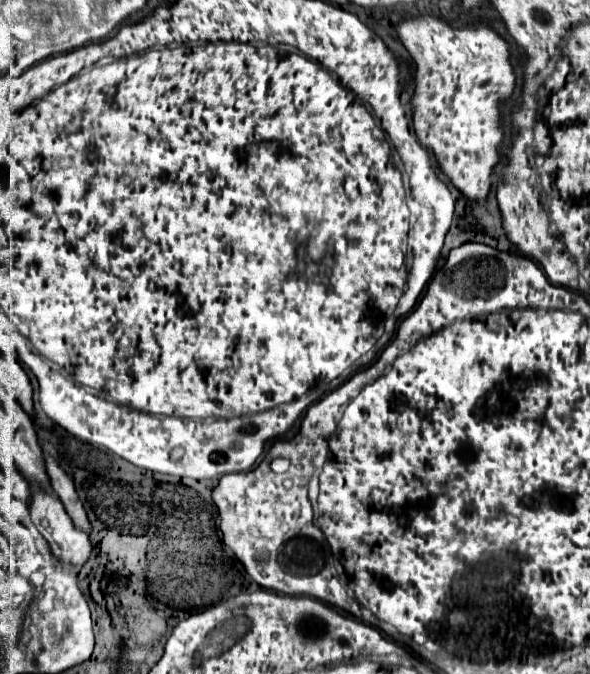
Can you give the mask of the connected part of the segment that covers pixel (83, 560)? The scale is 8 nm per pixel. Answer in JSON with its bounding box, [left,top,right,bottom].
[29,489,93,567]

